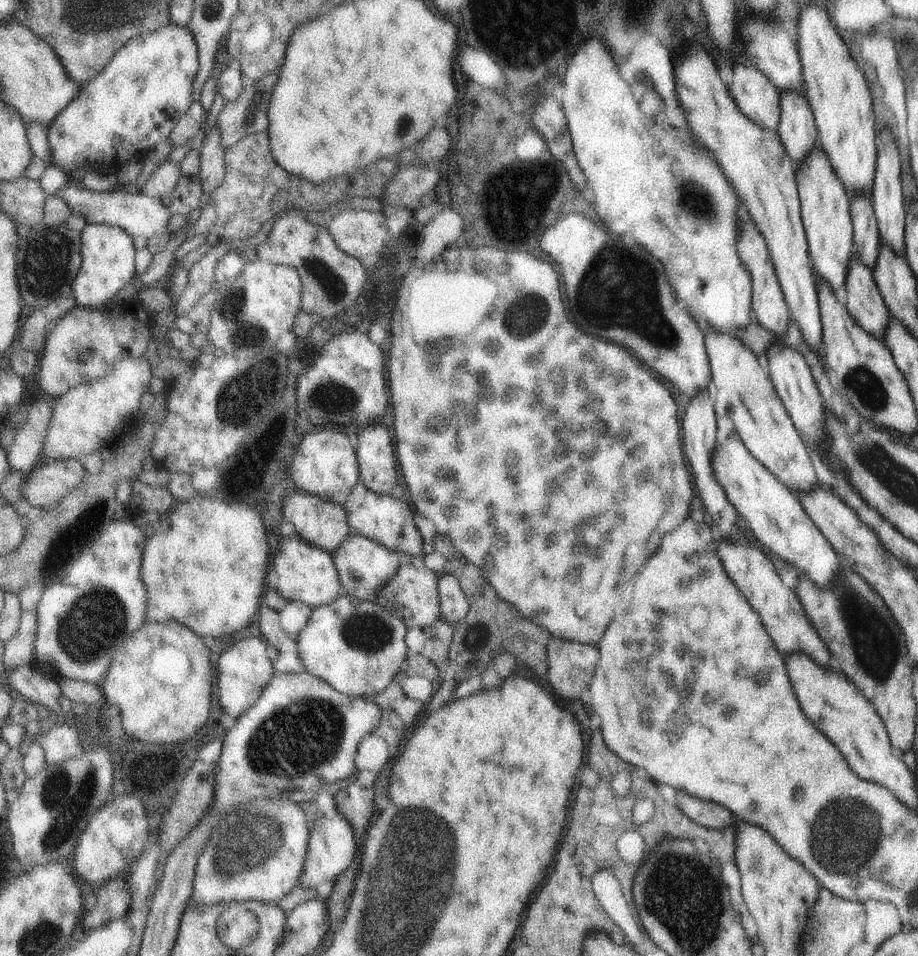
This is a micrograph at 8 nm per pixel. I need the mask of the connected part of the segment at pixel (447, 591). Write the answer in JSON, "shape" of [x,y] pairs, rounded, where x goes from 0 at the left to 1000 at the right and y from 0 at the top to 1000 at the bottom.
{"shape":[[[489,596],[487,600],[478,601],[476,611],[478,644],[492,655],[497,655],[511,637],[511,630],[500,612],[499,601],[500,599]]]}

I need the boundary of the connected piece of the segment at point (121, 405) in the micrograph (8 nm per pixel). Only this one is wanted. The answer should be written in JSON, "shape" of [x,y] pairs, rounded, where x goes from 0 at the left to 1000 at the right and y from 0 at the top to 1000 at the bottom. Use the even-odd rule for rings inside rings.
{"shape":[[[137,370],[113,395],[82,404],[71,413],[61,416],[44,472],[44,485],[72,480],[90,482],[94,477],[111,469],[111,464],[126,450],[126,444],[146,433],[153,425],[153,416],[161,410],[166,386],[156,372],[157,370],[150,370],[144,373],[143,370]]]}

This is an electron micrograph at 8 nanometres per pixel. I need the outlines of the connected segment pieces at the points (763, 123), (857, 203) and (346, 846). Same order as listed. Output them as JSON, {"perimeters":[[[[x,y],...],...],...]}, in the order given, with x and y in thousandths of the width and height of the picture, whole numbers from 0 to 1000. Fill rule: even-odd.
{"perimeters":[[[[802,67],[794,97],[813,123],[828,134],[846,136],[849,94],[826,70]]],[[[941,202],[936,204],[925,203],[925,223],[927,224],[929,246],[928,251],[932,257],[932,264],[941,278],[949,282],[954,276],[958,265],[958,248],[954,227],[951,225],[949,209]]],[[[368,850],[364,856],[356,856],[353,853],[341,862],[340,868],[337,869],[336,889],[333,890],[325,927],[332,930],[344,930],[353,923],[365,924],[369,916],[374,915],[382,905],[382,900],[388,893],[388,884],[385,866],[374,853]]]]}

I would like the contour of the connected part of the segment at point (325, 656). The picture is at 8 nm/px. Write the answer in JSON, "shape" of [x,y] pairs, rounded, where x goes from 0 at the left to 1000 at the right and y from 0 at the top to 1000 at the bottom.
{"shape":[[[374,620],[359,632],[341,637],[332,656],[321,668],[325,684],[333,703],[359,715],[362,720],[376,727],[405,731],[423,720],[435,699],[441,696],[444,688],[442,662],[441,651],[436,645],[418,638],[408,629],[397,629]]]}

